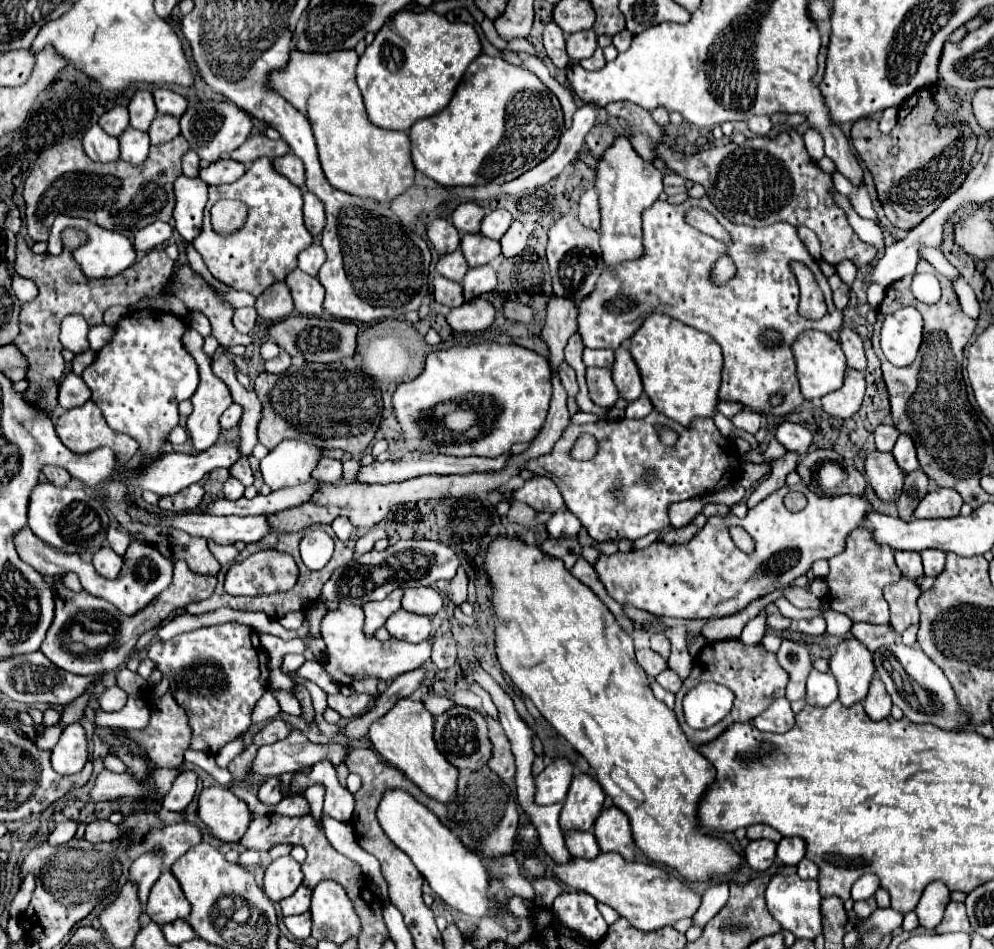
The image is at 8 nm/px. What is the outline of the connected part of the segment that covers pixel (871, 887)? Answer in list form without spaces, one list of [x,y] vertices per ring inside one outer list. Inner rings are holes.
[[[863,875],[855,881],[853,885],[853,891],[851,891],[851,897],[853,901],[861,901],[861,899],[869,899],[879,887],[879,879],[877,875]]]

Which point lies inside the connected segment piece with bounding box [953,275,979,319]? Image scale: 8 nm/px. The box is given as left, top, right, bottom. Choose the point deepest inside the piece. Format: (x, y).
(966, 295)

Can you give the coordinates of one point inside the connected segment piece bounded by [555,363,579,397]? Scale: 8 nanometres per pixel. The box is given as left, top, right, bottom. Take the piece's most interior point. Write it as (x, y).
(566, 375)

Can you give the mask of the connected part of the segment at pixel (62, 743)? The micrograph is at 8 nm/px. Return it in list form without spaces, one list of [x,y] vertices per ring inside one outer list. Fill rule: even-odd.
[[[79,723],[67,725],[59,737],[59,743],[51,751],[51,765],[59,775],[79,773],[89,759],[85,731]]]

